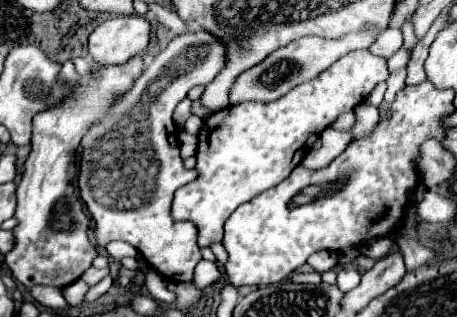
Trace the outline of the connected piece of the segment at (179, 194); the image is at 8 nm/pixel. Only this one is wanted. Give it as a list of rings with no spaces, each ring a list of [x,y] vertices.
[[[355,50],[339,58],[317,78],[293,88],[275,102],[245,102],[211,114],[199,134],[197,172],[199,178],[179,188],[173,198],[171,216],[189,220],[199,230],[199,246],[211,246],[223,238],[225,220],[263,190],[283,182],[301,164],[311,144],[339,114],[361,104],[371,90],[387,80],[387,62],[369,50]]]

